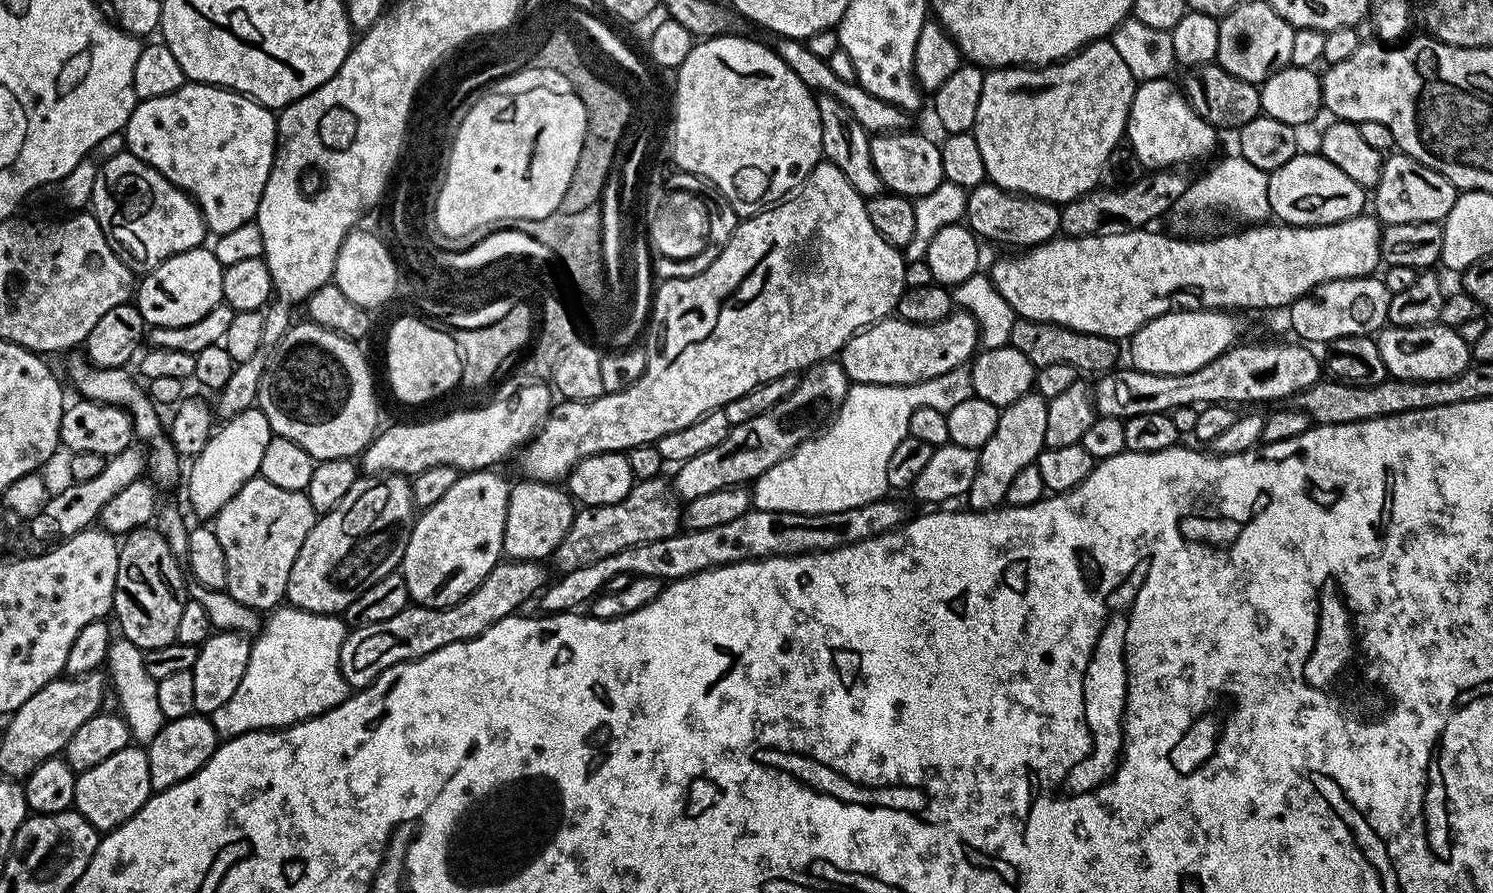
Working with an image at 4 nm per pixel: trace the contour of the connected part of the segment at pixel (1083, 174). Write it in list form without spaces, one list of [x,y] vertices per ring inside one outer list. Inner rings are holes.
[[[1108,38],[1096,40],[1081,48],[1076,55],[1069,56],[1067,60],[1058,60],[1055,64],[991,69],[982,82],[982,102],[978,102],[978,118],[974,129],[978,150],[982,150],[982,162],[986,166],[987,179],[1007,192],[1015,192],[1017,196],[1033,196],[1035,200],[1048,200],[1057,206],[1085,196],[1100,184],[1100,175],[1106,166],[1106,158],[1110,158],[1112,151],[1125,139],[1130,106],[1137,87],[1138,81],[1130,74],[1126,62],[1118,54],[1118,50],[1114,50],[1112,41]]]

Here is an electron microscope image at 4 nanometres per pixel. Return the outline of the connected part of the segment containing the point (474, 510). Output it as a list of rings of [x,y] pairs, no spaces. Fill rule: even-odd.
[[[481,470],[457,475],[454,486],[442,494],[434,506],[423,509],[415,517],[412,533],[406,542],[404,561],[399,571],[406,578],[409,601],[422,608],[448,608],[472,593],[484,581],[494,565],[501,563],[506,530],[509,481],[504,481],[496,470]]]

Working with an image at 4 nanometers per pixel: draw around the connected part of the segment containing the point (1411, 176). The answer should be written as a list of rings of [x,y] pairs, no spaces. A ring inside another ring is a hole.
[[[1403,154],[1389,155],[1382,166],[1382,178],[1374,189],[1376,209],[1374,215],[1381,225],[1401,224],[1402,222],[1443,221],[1454,206],[1458,190],[1445,176],[1438,174],[1430,166]]]

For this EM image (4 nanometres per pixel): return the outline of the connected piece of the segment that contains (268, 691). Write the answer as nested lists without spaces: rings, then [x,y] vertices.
[[[291,606],[277,607],[269,616],[272,617],[269,620],[267,617],[262,631],[255,637],[252,644],[250,662],[246,666],[246,674],[242,674],[242,682],[238,682],[238,690],[234,690],[234,698],[230,698],[230,702],[225,702],[224,705],[218,706],[218,710],[210,713],[210,719],[216,728],[217,737],[231,738],[233,736],[241,736],[247,732],[260,732],[264,728],[291,728],[294,724],[300,724],[304,720],[321,716],[326,710],[330,710],[334,706],[341,704],[343,700],[349,699],[350,689],[340,669],[340,651],[344,645],[344,637],[346,635],[346,625],[343,619],[339,615],[323,616],[322,614],[314,614],[313,612],[304,612],[301,608]]]

